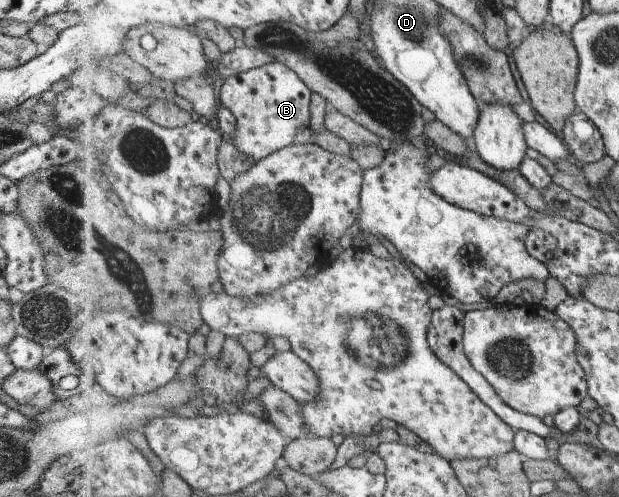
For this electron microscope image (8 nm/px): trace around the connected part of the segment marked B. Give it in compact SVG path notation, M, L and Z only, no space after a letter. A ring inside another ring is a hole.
M267 63L229 77L220 89L219 100L237 119L230 140L255 162L289 145L311 142L311 91L299 74L285 63Z

